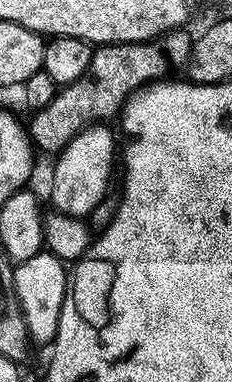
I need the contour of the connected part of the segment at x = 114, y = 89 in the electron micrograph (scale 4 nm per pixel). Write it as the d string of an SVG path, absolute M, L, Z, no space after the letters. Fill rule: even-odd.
M181 28L172 30L168 34L162 34L159 38L151 38L148 42L113 42L111 44L100 44L93 49L90 68L78 76L68 86L57 89L54 100L43 106L41 110L31 115L32 123L27 123L26 129L32 139L33 147L37 151L45 150L49 156L55 156L64 149L66 143L78 132L82 132L87 126L103 123L105 120L112 120L123 111L124 103L136 93L142 86L149 85L167 79L175 70L183 71L191 58L193 35L188 35L187 29Z

